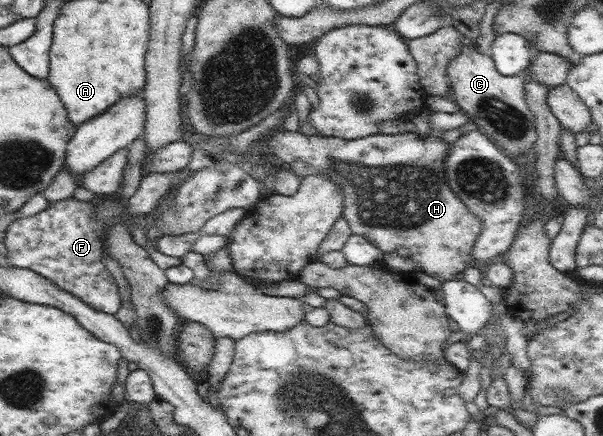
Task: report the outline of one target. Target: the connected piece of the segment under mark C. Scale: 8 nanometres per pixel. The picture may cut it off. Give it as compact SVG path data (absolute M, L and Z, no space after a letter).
M470 43L464 44L460 48L456 58L448 64L447 73L452 86L451 97L458 103L461 110L477 124L479 130L486 134L490 140L494 140L498 146L502 147L508 156L512 158L525 156L528 150L535 146L537 126L534 114L532 114L527 105L522 75L507 77L504 74L500 74L491 55L478 52Z

